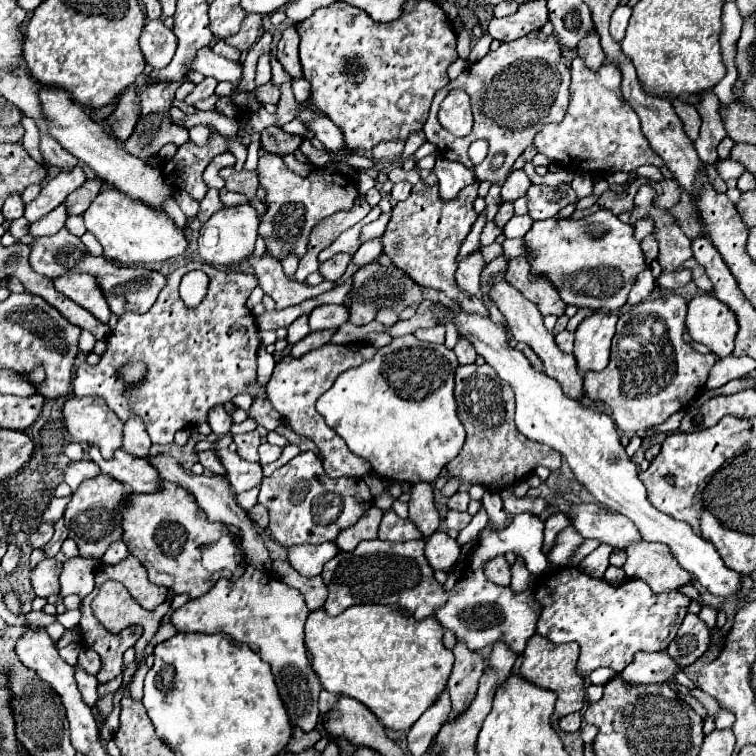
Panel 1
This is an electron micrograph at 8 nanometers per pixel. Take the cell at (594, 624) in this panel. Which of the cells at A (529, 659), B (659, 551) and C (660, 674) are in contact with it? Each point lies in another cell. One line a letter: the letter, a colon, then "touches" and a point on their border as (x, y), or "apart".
A: touches (563, 643)
B: touches (650, 586)
C: touches (642, 651)

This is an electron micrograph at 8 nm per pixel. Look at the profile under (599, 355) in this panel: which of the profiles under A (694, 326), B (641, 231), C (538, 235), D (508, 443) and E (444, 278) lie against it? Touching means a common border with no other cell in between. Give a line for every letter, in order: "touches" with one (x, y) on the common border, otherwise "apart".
A: apart
B: apart
C: touches (602, 310)
D: apart
E: apart

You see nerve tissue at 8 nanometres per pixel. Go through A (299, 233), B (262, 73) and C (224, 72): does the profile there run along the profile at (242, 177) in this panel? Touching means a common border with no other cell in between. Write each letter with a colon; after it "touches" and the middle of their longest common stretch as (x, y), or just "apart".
A: touches (257, 176)
B: apart
C: apart

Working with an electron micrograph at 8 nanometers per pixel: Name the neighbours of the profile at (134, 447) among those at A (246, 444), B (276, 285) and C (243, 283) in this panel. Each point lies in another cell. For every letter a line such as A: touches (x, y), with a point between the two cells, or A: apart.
A: apart
B: apart
C: touches (143, 424)

